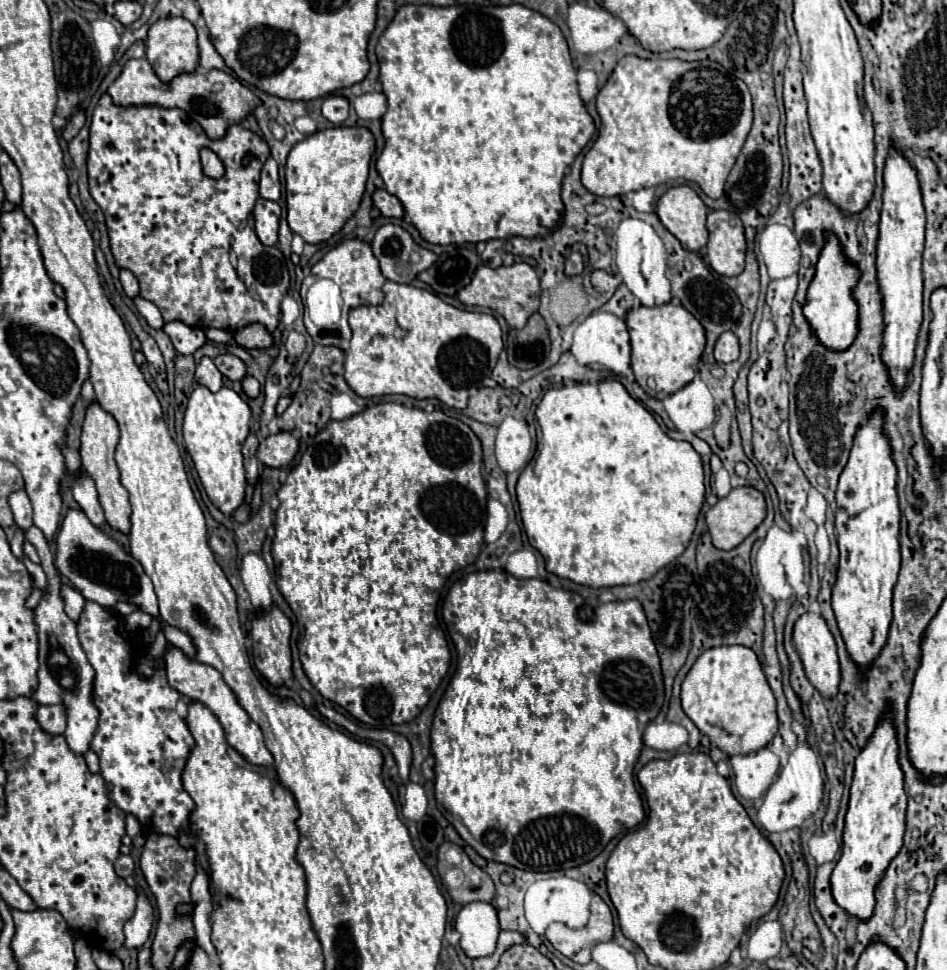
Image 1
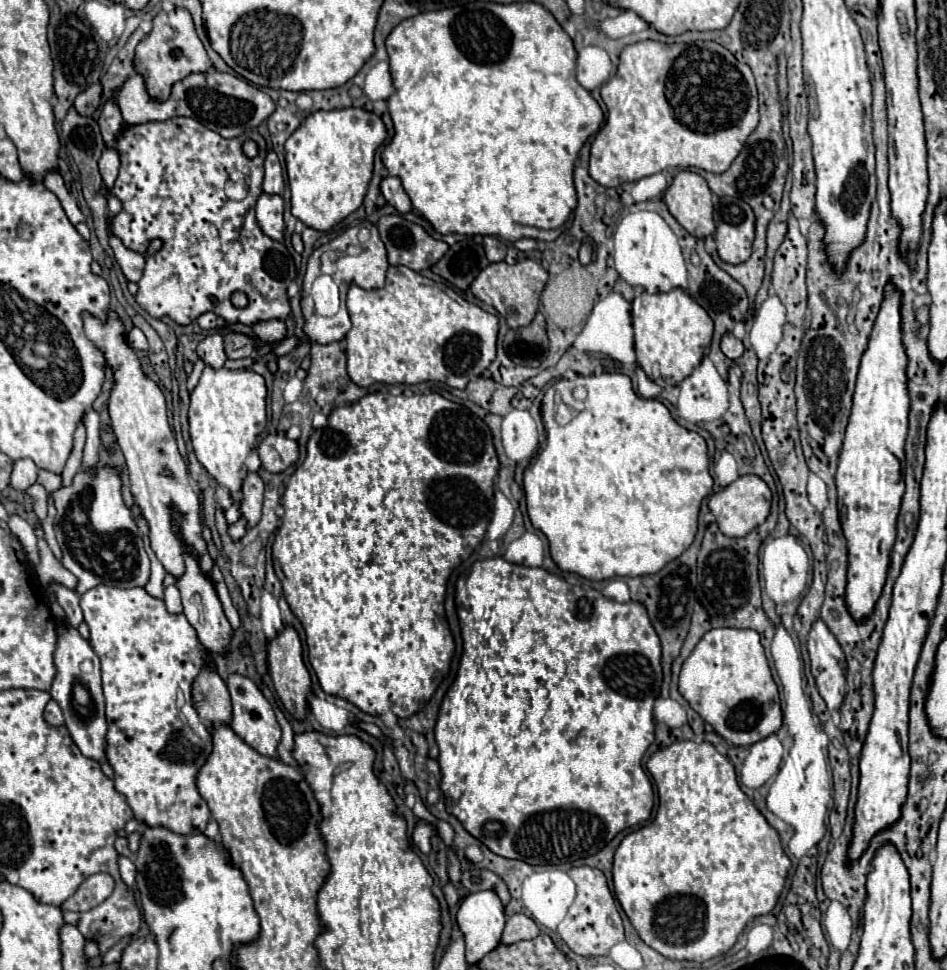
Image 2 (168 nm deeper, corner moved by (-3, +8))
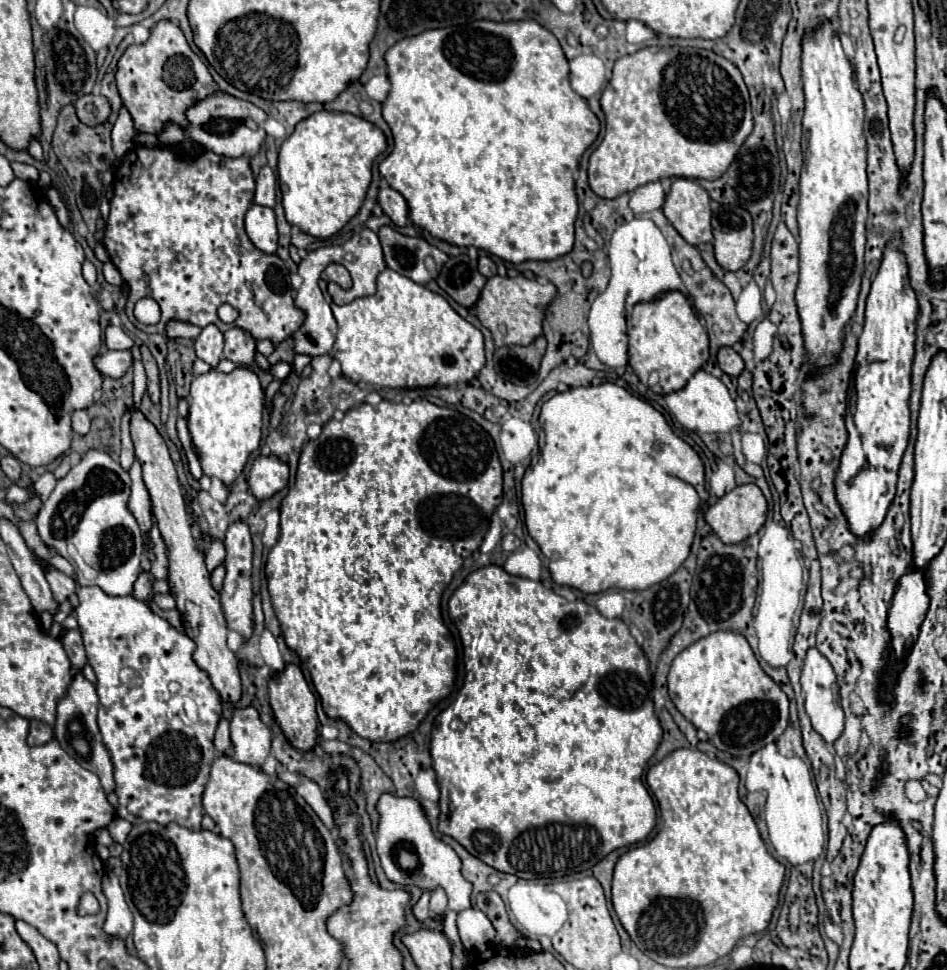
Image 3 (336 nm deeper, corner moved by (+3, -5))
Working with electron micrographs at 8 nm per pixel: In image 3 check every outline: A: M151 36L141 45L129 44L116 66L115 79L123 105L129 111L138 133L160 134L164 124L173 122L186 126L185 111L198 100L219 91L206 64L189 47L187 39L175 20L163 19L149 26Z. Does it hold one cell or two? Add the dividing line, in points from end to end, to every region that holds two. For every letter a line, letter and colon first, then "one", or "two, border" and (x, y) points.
A: one

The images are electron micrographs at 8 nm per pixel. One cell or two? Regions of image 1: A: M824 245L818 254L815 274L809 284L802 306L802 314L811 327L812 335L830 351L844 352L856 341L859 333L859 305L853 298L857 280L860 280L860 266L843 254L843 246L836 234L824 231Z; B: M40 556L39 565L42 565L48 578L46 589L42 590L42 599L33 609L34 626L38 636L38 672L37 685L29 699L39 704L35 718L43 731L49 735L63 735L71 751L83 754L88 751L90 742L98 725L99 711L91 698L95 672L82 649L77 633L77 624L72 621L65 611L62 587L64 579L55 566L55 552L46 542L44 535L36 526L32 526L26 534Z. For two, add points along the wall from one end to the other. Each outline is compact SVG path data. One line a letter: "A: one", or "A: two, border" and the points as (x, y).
A: one
B: two, border (39, 706), (57, 702), (64, 704), (67, 709), (64, 733)

